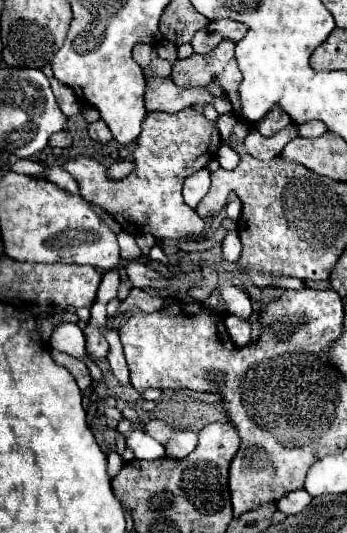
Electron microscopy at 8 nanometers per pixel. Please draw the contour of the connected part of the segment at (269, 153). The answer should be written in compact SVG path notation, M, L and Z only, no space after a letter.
M294 124L288 126L284 132L278 132L278 134L272 136L272 138L264 138L256 128L252 128L250 134L248 134L248 138L246 138L246 142L244 142L244 150L246 150L250 156L254 156L254 158L268 160L268 158L276 156L276 154L282 150L282 146L284 146L288 140L292 140L294 136L296 136L296 126L294 126Z

